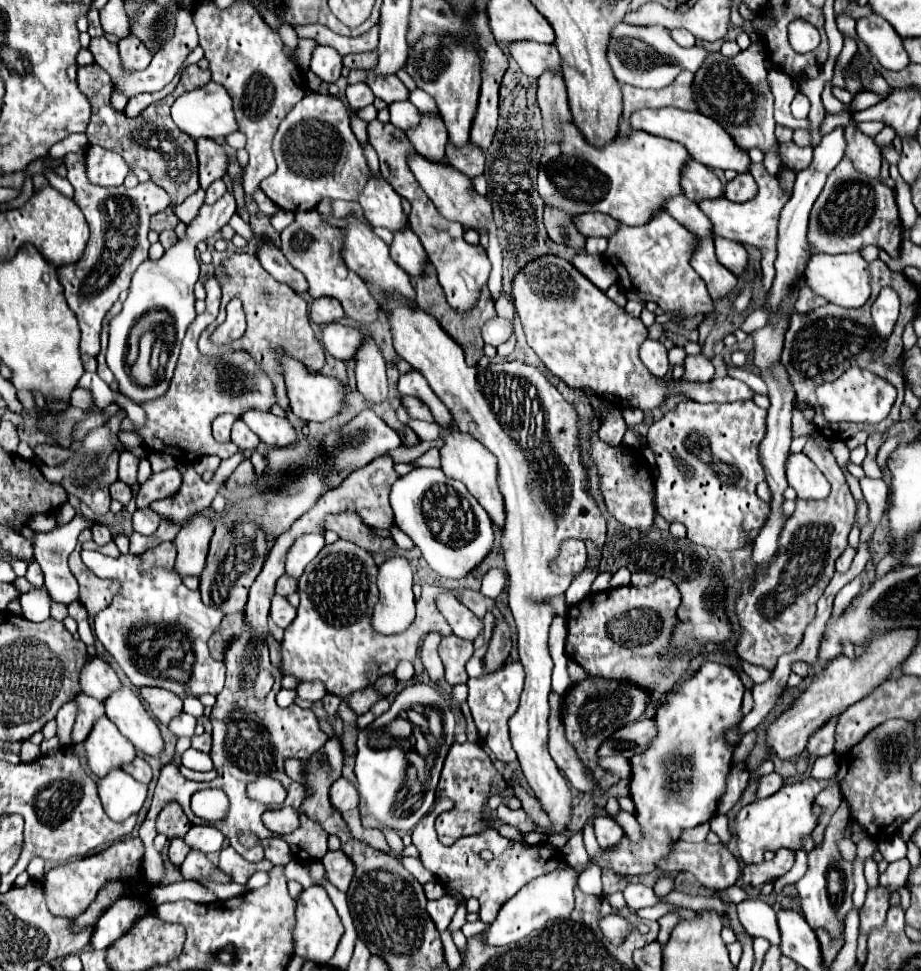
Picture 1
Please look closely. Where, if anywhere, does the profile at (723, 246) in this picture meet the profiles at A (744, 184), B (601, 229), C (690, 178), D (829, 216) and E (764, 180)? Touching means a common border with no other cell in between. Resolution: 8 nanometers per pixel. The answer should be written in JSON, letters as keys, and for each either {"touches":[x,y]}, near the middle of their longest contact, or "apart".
{"A":"apart","B":"apart","C":"apart","D":"apart","E":{"touches":[730,239]}}

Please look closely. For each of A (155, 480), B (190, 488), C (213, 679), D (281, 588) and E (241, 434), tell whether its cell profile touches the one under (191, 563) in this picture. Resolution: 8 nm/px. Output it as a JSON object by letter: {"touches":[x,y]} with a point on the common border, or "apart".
{"A":"apart","B":{"touches":[191,517]},"C":{"touches":[177,574]},"D":"apart","E":"apart"}

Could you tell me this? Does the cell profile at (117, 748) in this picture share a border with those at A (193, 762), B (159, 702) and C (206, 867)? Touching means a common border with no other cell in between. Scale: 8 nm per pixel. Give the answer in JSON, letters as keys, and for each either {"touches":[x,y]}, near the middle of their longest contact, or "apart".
{"A":"apart","B":"apart","C":"apart"}

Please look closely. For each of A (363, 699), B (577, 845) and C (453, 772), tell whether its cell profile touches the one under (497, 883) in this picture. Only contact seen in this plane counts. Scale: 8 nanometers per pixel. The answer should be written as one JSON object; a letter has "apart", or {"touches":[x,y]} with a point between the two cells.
{"A":"apart","B":{"touches":[562,859]},"C":{"touches":[446,811]}}

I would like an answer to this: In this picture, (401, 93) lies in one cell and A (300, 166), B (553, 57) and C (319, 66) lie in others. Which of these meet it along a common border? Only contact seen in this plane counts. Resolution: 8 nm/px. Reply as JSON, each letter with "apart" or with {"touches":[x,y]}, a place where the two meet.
{"A":"apart","B":"apart","C":"apart"}

